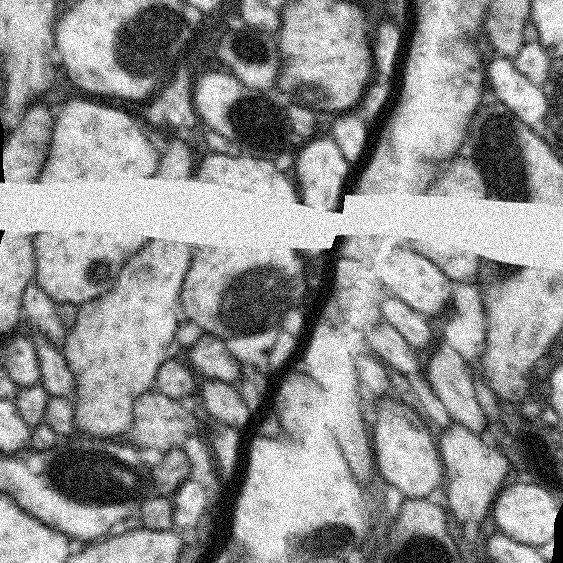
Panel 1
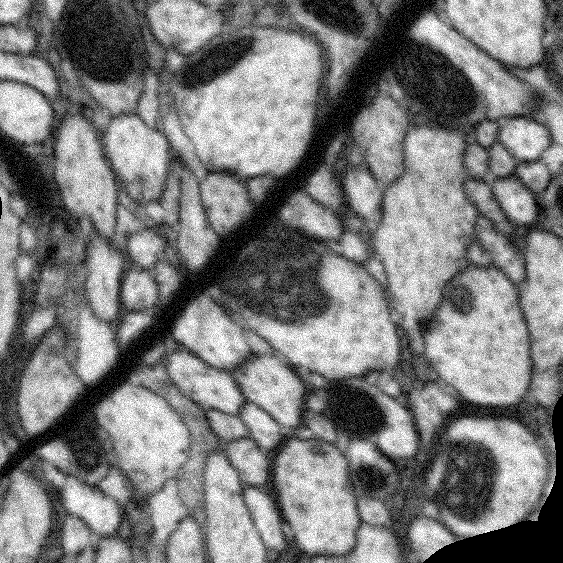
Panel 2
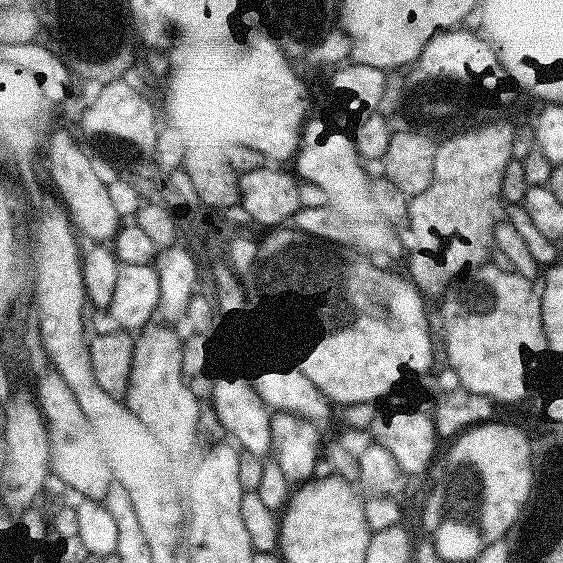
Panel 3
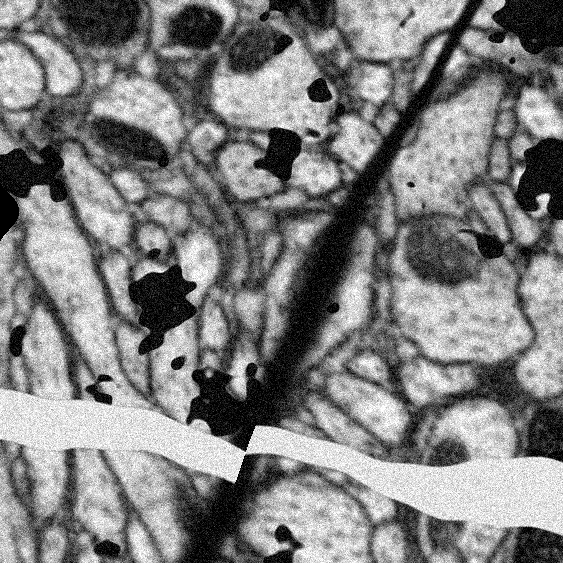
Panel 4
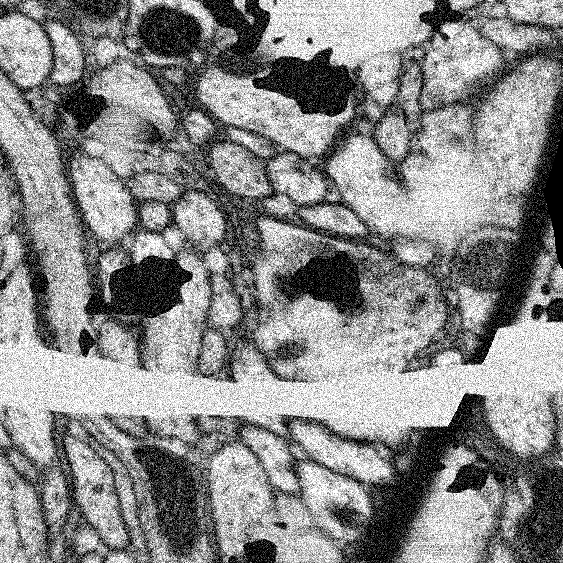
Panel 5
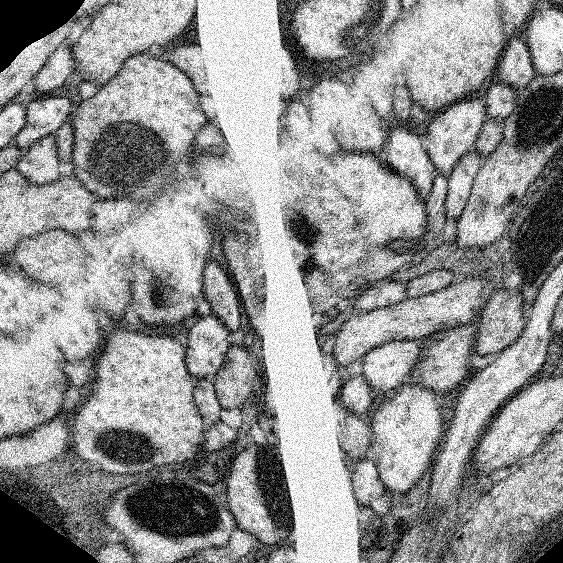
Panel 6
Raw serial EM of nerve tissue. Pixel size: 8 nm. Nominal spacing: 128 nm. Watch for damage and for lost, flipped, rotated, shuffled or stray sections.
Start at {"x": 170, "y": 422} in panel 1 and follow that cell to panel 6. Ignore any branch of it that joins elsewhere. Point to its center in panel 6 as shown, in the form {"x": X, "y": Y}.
{"x": 45, "y": 258}

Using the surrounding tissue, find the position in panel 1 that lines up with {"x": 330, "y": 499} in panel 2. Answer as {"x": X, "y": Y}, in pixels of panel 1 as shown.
{"x": 303, "y": 45}

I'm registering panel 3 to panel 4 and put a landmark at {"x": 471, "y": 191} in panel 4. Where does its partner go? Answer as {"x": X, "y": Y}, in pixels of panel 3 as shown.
{"x": 492, "y": 223}

